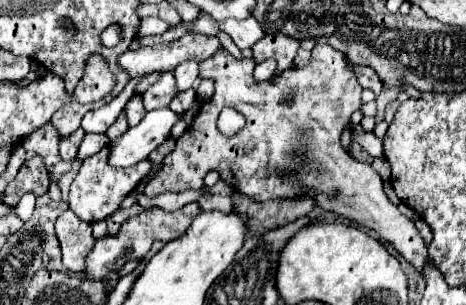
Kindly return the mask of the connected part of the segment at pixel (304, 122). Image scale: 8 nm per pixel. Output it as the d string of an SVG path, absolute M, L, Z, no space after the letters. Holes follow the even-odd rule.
M317 44L311 52L311 62L305 68L289 68L273 82L255 82L253 80L255 60L243 58L235 60L229 52L221 50L211 60L199 64L199 78L215 78L215 92L213 96L201 106L199 116L195 116L193 124L185 130L181 138L177 138L177 146L171 154L165 156L161 172L145 186L145 196L155 198L163 192L181 192L181 190L199 190L203 186L203 178L209 170L217 170L221 180L231 184L241 194L253 200L273 200L273 198L297 198L297 196L313 196L315 206L323 212L331 212L343 218L357 222L359 226L367 226L375 230L383 240L391 242L393 248L417 270L423 272L431 258L427 254L427 244L419 236L415 224L399 212L399 208L385 196L383 180L371 168L371 164L357 162L341 148L341 132L349 126L349 118L355 110L361 108L361 84L357 82L353 70L347 68L347 56L329 48L325 44ZM295 94L293 104L285 106L283 96ZM223 106L231 106L245 116L245 126L235 136L223 136L217 128L217 116ZM269 106L269 114L261 114L263 108Z

